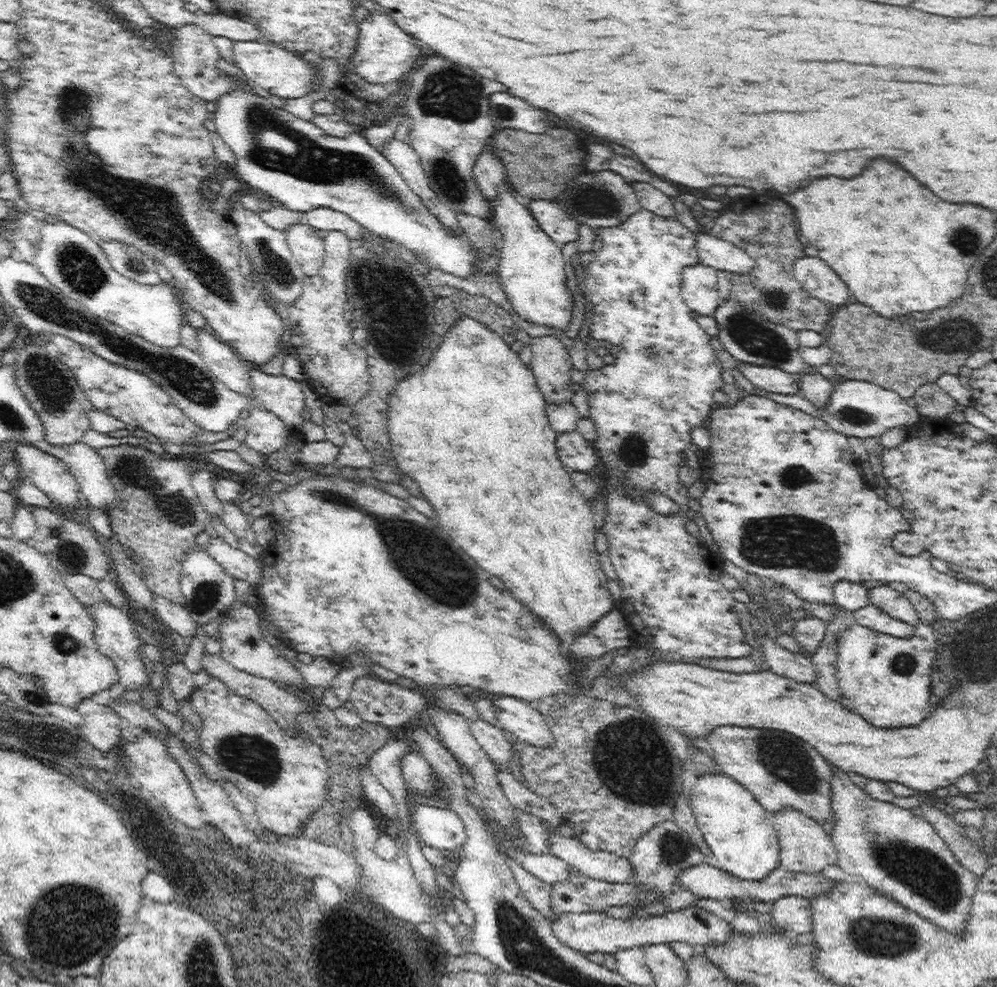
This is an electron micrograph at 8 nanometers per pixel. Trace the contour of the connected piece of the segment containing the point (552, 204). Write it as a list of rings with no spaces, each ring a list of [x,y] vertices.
[[[536,200],[530,202],[526,208],[542,231],[555,243],[568,244],[579,238],[580,223],[557,201]]]

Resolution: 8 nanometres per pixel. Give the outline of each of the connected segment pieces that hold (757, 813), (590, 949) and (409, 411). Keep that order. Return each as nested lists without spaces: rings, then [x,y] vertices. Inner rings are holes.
[[[726,775],[699,777],[691,794],[691,810],[710,851],[716,856],[719,869],[740,881],[762,882],[781,865],[781,848],[778,842],[775,818],[760,806],[754,796],[734,779]]]
[[[698,906],[642,917],[640,922],[630,922],[628,919],[607,916],[603,911],[561,913],[553,924],[553,929],[562,942],[582,954],[592,954],[593,952],[614,954],[621,948],[629,949],[642,944],[656,946],[670,941],[684,941],[697,948],[704,944],[708,945],[710,942],[723,944],[728,940],[728,934],[732,932],[732,927],[725,920]]]
[[[462,320],[456,328],[444,340],[440,350],[436,352],[430,366],[408,380],[404,380],[391,396],[387,429],[391,441],[391,452],[402,471],[410,478],[418,482],[418,486],[424,492],[424,498],[434,506],[440,526],[448,530],[450,538],[464,548],[488,574],[500,578],[506,586],[506,590],[512,592],[512,596],[518,596],[518,600],[528,606],[536,616],[540,616],[550,628],[554,628],[554,634],[558,640],[566,640],[566,636],[572,638],[584,637],[586,633],[593,632],[597,624],[612,609],[615,600],[608,589],[608,575],[601,565],[601,554],[596,546],[596,522],[594,512],[587,503],[586,496],[580,492],[574,483],[572,473],[563,467],[562,461],[557,456],[555,446],[556,431],[550,424],[546,403],[540,389],[535,382],[533,373],[494,332],[483,328],[474,320]]]

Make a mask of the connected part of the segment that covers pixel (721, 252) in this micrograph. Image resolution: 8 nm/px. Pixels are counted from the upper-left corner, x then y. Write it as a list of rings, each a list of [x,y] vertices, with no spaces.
[[[708,232],[698,233],[697,249],[703,265],[732,275],[752,273],[756,268],[756,261],[743,248]]]

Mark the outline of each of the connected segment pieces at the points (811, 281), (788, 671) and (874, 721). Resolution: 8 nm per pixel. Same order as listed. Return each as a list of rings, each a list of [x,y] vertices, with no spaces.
[[[805,255],[794,261],[793,273],[801,287],[822,302],[843,306],[850,298],[846,283],[818,256]]]
[[[767,636],[753,638],[762,642],[765,653],[764,661],[767,662],[770,671],[800,682],[817,684],[818,669],[810,656],[787,650],[781,645],[775,644]]]
[[[854,623],[839,642],[836,672],[840,694],[848,706],[858,713],[868,724],[879,729],[916,729],[932,714],[932,697],[930,694],[930,664],[934,658],[933,626],[917,624],[916,632],[907,639],[899,639],[871,628]]]

